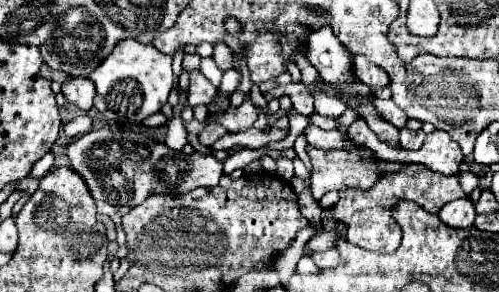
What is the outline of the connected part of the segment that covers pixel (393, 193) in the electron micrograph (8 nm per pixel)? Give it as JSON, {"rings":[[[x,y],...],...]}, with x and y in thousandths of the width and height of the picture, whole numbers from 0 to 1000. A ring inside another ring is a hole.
{"rings":[[[848,562],[816,575],[808,589],[792,596],[764,596],[760,616],[739,651],[715,651],[715,644],[691,644],[683,658],[679,692],[667,705],[667,747],[695,767],[695,822],[760,870],[784,870],[804,836],[804,781],[784,747],[780,712],[796,699],[800,685],[828,685],[844,699],[856,726],[880,726],[884,705],[892,705],[904,685],[932,678],[936,664],[924,651],[916,603],[884,603],[876,589],[864,589]]]}

